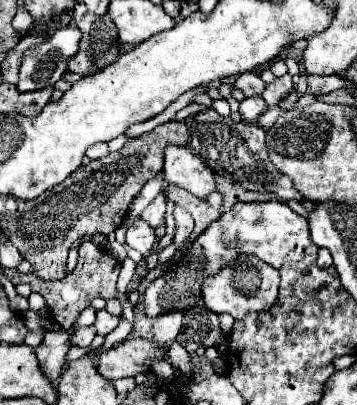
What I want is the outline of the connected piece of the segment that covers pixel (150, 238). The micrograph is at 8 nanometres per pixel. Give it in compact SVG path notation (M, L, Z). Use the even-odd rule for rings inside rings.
M136 219L126 231L126 243L142 255L148 255L156 243L156 233L150 225L146 225L146 221Z

